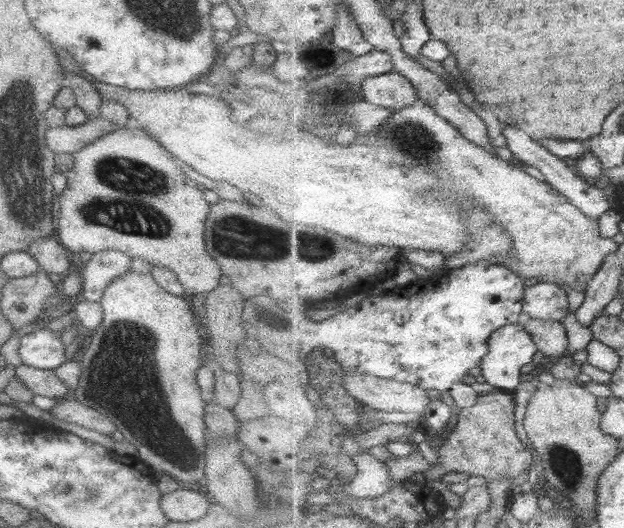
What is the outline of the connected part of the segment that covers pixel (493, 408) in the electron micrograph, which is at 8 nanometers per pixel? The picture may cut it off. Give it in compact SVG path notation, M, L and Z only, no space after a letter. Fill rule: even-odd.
M497 389L490 395L479 397L477 404L471 408L463 408L460 412L458 422L453 433L445 443L439 448L436 454L437 463L429 463L429 469L423 473L426 481L440 480L447 473L463 473L467 476L477 476L487 478L487 482L497 480L509 480L517 475L528 472L533 465L533 455L527 449L527 445L517 437L515 431L515 407L517 401L508 391Z

